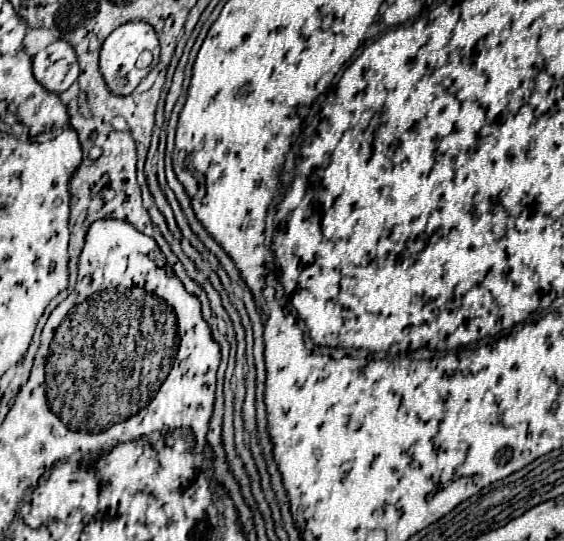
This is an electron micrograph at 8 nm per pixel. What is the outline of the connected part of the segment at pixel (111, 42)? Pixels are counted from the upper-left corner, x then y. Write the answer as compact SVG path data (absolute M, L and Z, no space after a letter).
M135 19L135 21L129 21L129 23L123 23L119 25L103 43L101 47L101 57L99 57L99 67L101 67L101 75L109 87L109 91L113 95L129 95L135 91L135 87L139 85L139 81L151 71L151 69L137 69L135 67L135 61L139 57L139 53L143 49L149 49L153 53L153 65L157 63L159 59L159 41L157 41L157 35L153 31L153 27L141 19Z

